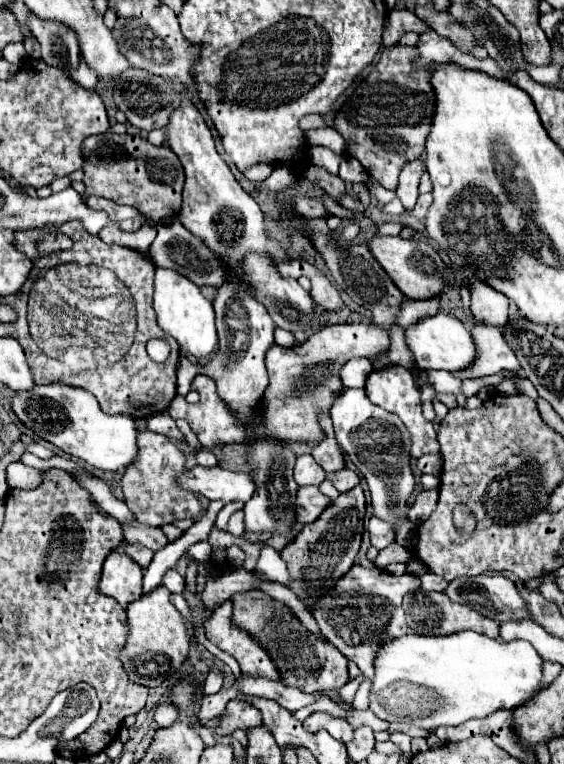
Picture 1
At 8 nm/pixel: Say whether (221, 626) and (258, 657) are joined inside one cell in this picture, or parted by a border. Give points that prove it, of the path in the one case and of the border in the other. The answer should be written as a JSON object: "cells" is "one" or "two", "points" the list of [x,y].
{"cells":"one","points":[[230,639]]}

